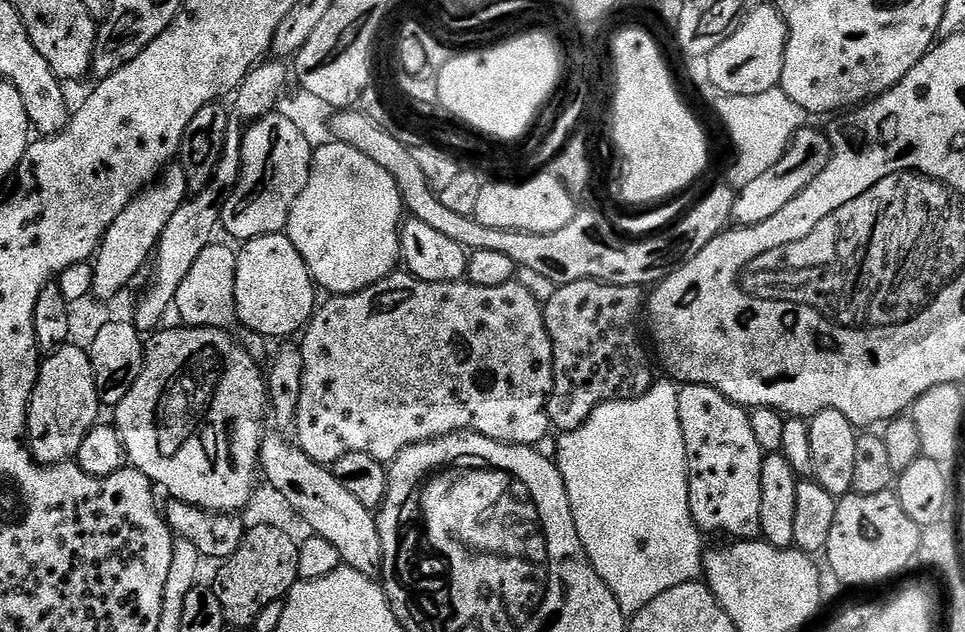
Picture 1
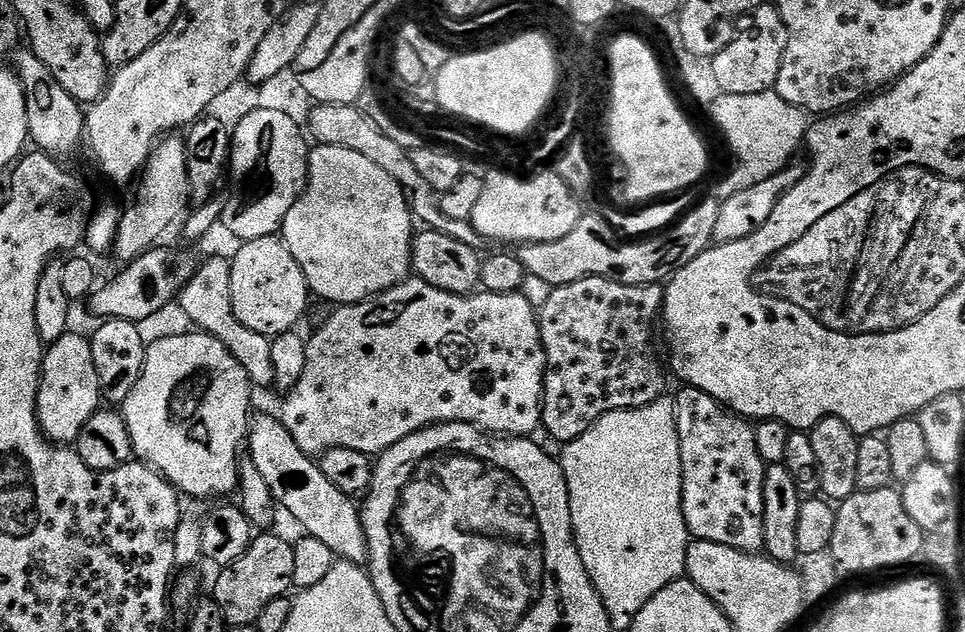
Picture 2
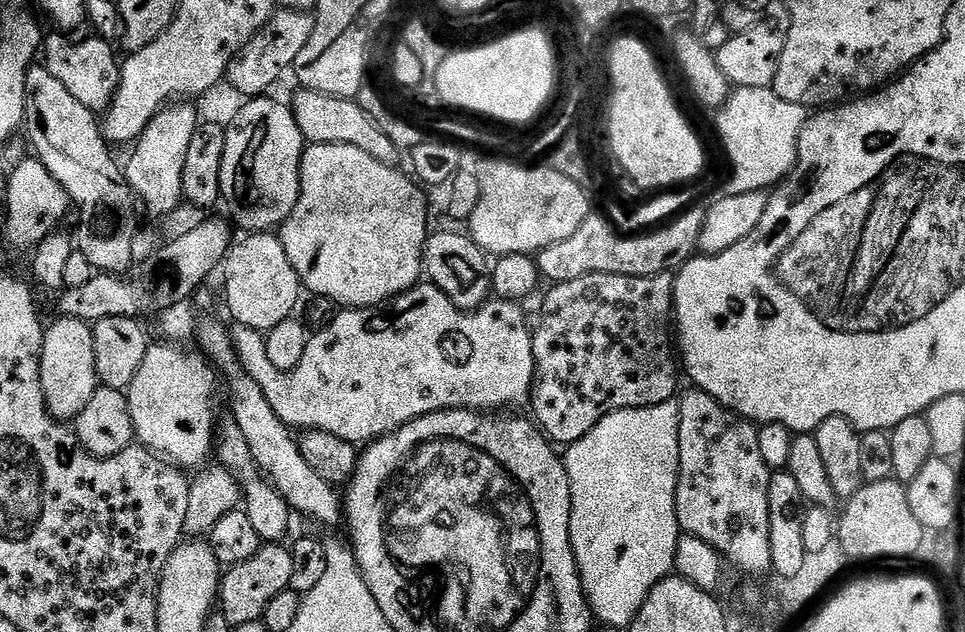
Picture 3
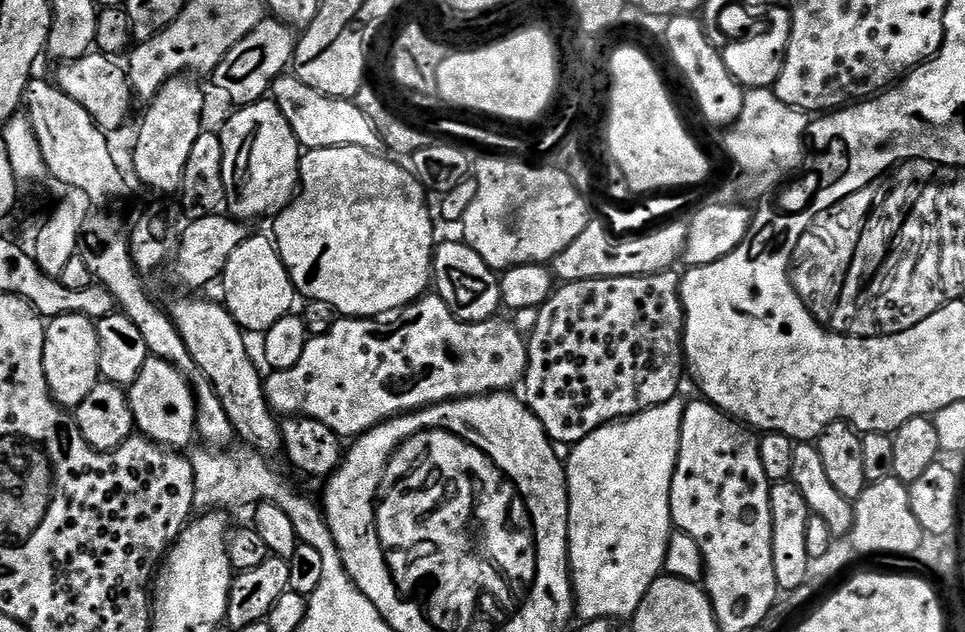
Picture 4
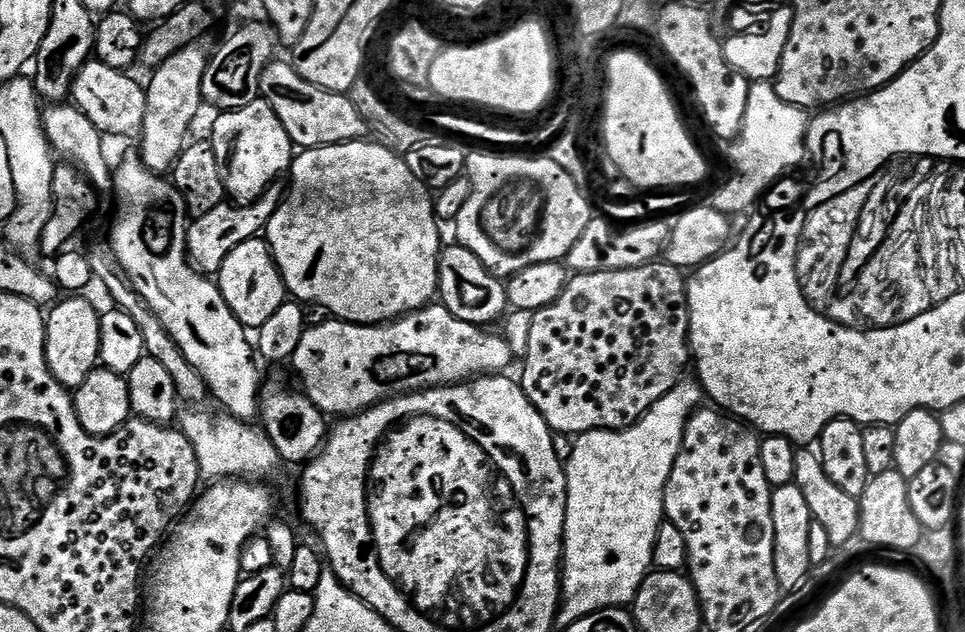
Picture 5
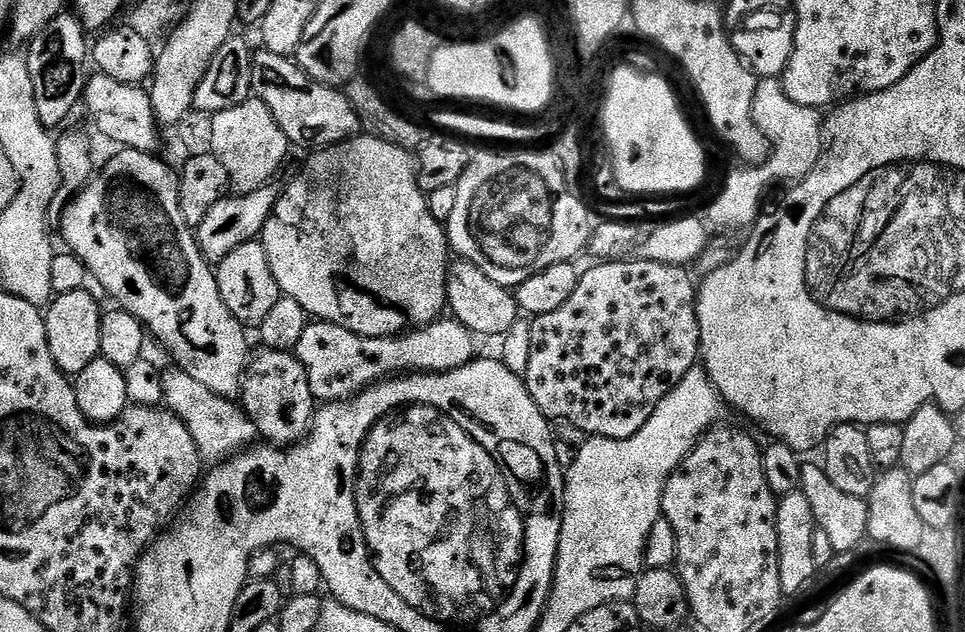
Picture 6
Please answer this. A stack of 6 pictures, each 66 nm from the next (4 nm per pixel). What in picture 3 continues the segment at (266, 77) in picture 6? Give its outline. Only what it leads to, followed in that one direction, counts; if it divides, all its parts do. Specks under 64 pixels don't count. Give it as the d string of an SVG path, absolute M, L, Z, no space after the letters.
M297 91L296 101L291 101L292 116L298 130L308 144L353 144L358 150L366 150L370 158L383 164L395 165L398 151L390 138L359 107L355 99L339 100L337 96L323 96L320 92Z

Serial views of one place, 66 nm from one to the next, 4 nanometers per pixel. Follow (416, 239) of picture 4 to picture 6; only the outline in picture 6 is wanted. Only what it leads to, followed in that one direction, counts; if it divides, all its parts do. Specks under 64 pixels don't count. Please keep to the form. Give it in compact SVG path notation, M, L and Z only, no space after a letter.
M367 134L349 138L342 144L317 151L304 164L304 169L283 189L276 202L272 217L266 222L262 233L262 243L266 250L266 258L270 262L270 270L278 282L283 295L294 298L298 306L302 306L309 317L320 322L337 324L359 336L394 336L403 333L412 326L423 326L441 319L448 302L448 269L450 267L450 245L446 235L445 225L439 224L430 214L428 193L420 186L416 176L416 165L409 149L379 140L378 137Z

